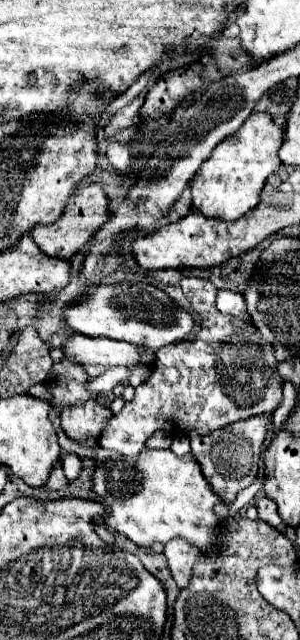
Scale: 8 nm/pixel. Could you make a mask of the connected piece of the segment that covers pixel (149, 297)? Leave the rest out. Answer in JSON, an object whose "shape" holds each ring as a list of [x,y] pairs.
{"shape":[[[122,281],[116,285],[100,285],[92,297],[82,305],[68,305],[62,309],[64,321],[86,337],[106,337],[116,341],[126,341],[132,345],[142,345],[158,351],[164,345],[184,341],[194,329],[192,313],[170,299],[162,289],[148,283]]]}

